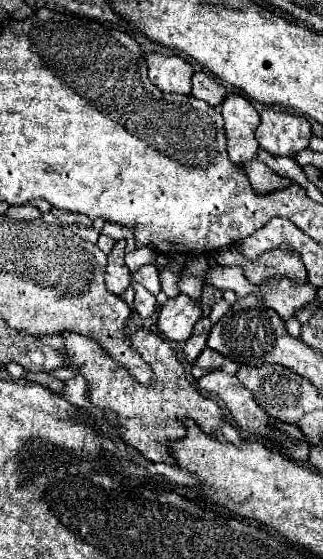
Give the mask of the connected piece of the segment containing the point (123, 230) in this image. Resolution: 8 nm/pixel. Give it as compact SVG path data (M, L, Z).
M105 223L105 227L103 227L103 233L105 233L105 235L109 235L109 237L113 237L115 241L119 241L119 239L125 239L125 241L127 241L127 247L125 247L125 251L127 251L127 253L137 249L133 231L131 231L131 229L127 229L127 227L123 227L123 225L117 225L117 223Z

